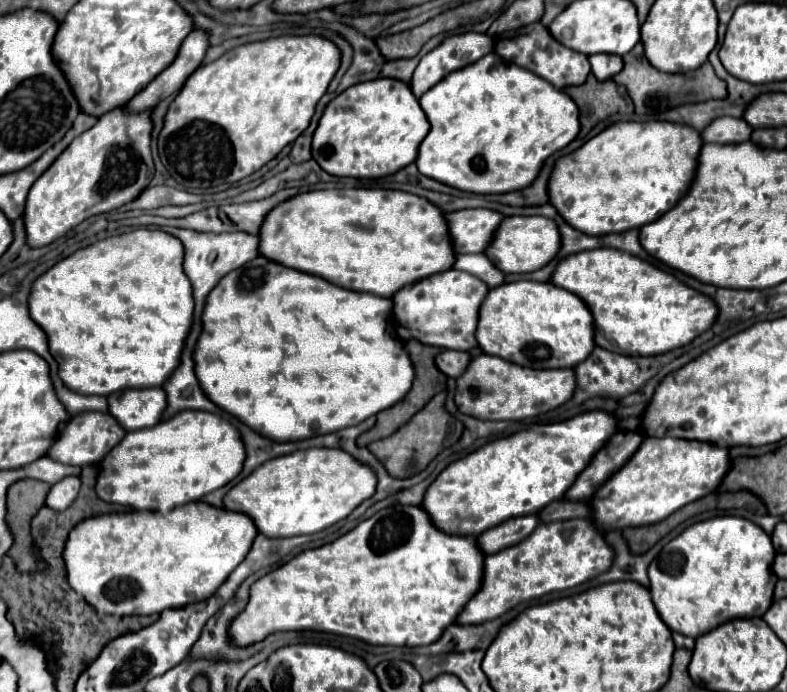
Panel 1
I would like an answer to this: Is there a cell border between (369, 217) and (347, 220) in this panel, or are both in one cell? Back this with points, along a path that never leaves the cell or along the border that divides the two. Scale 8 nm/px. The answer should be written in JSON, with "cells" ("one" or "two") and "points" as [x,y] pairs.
{"cells":"one","points":[[356,211]]}

